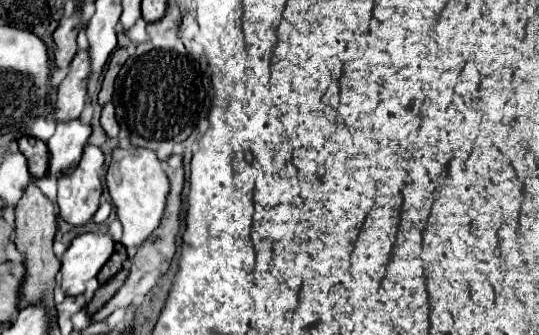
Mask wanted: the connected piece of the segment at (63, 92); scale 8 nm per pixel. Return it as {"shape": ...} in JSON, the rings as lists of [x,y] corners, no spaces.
{"shape":[[[88,49],[78,51],[72,65],[70,73],[58,87],[58,101],[56,101],[56,119],[58,121],[70,121],[78,119],[86,99],[88,99],[88,75],[90,75],[90,53]]]}

